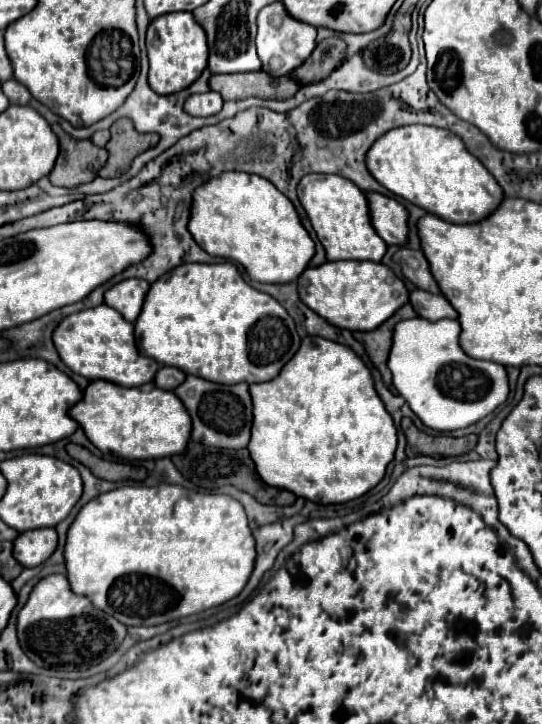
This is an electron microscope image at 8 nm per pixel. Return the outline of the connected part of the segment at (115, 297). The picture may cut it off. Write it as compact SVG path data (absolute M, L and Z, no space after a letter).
M125 279L117 285L113 285L107 293L105 293L105 303L113 309L117 309L125 321L133 323L139 313L141 313L141 305L143 299L149 291L149 283L143 279Z

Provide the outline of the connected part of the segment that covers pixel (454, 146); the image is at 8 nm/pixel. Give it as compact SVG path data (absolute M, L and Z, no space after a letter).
M405 125L387 131L369 149L367 167L385 189L449 223L479 223L505 197L495 177L465 149L463 141L455 133L439 127Z

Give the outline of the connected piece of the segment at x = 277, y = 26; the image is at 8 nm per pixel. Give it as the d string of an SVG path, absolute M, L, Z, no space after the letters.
M275 1L267 7L261 9L259 17L257 17L257 53L259 59L263 63L263 71L271 73L271 77L281 77L281 75L289 75L293 69L297 69L315 49L315 35L317 29L311 27L309 23L301 23L297 19L293 19L281 1Z

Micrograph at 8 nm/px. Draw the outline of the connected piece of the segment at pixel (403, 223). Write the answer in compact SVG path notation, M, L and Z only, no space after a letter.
M367 191L371 205L371 219L377 235L387 245L403 247L409 239L409 211L393 197Z

